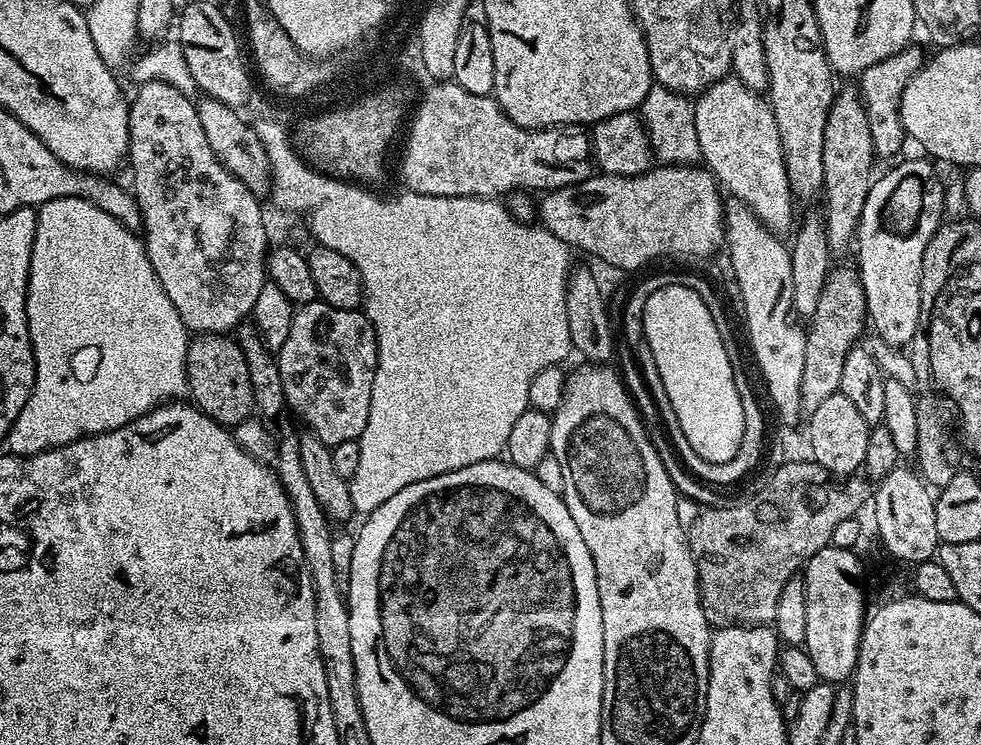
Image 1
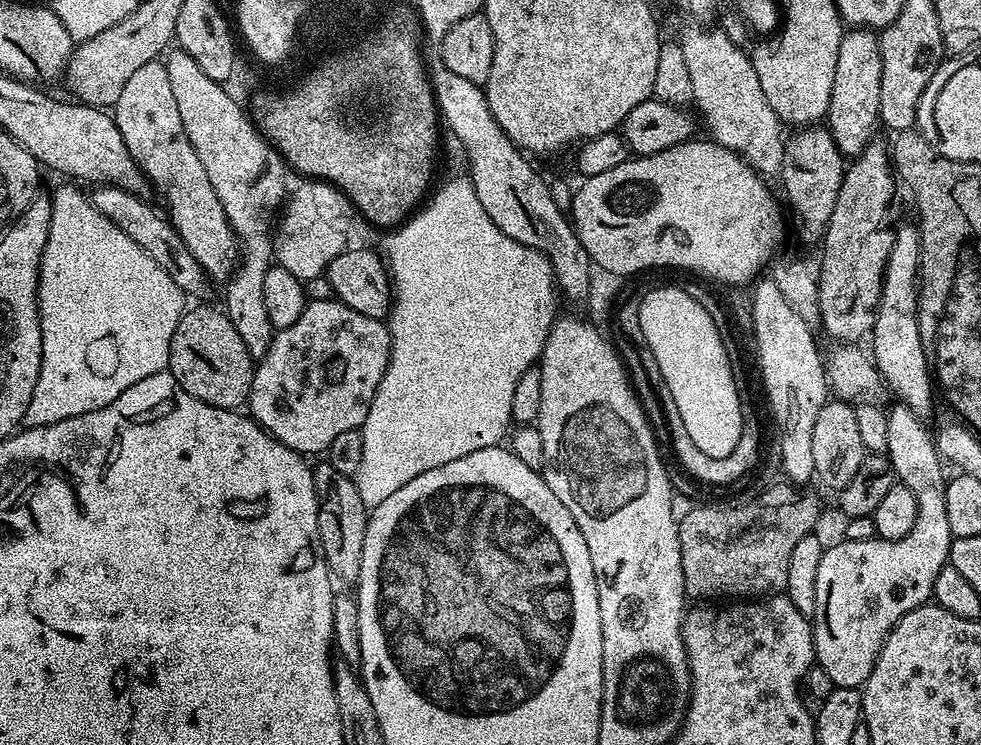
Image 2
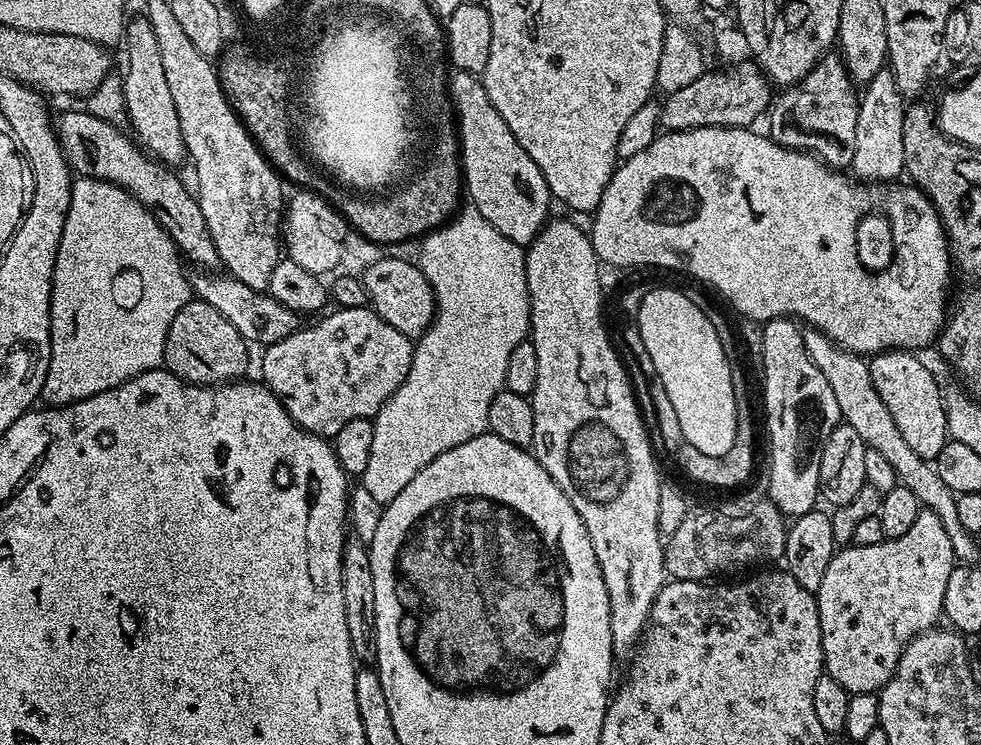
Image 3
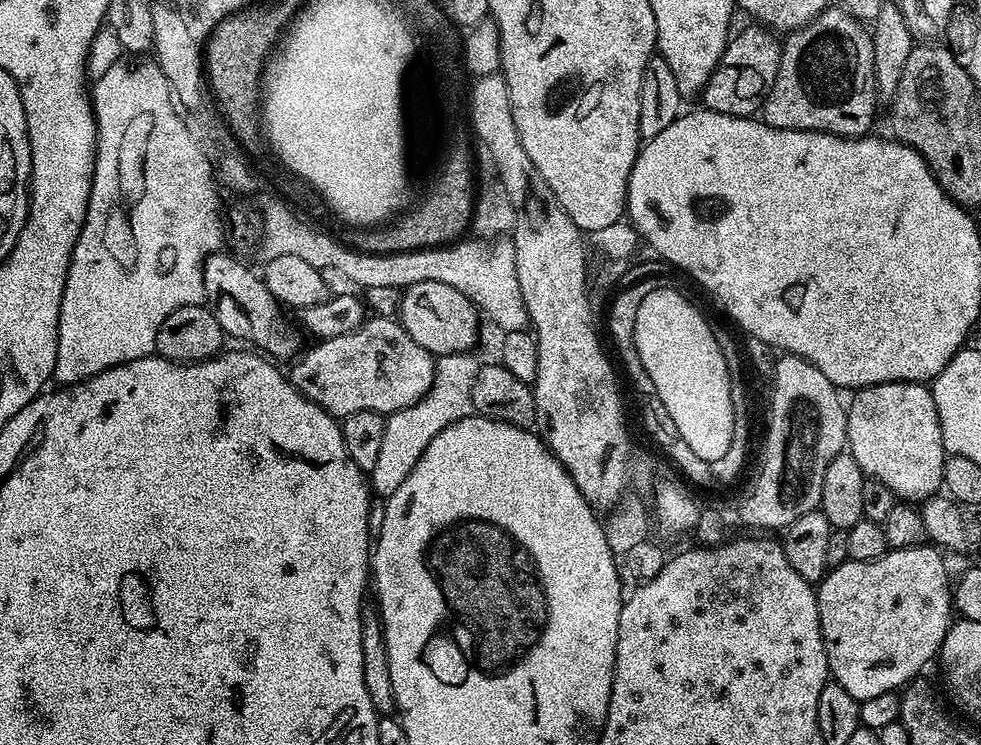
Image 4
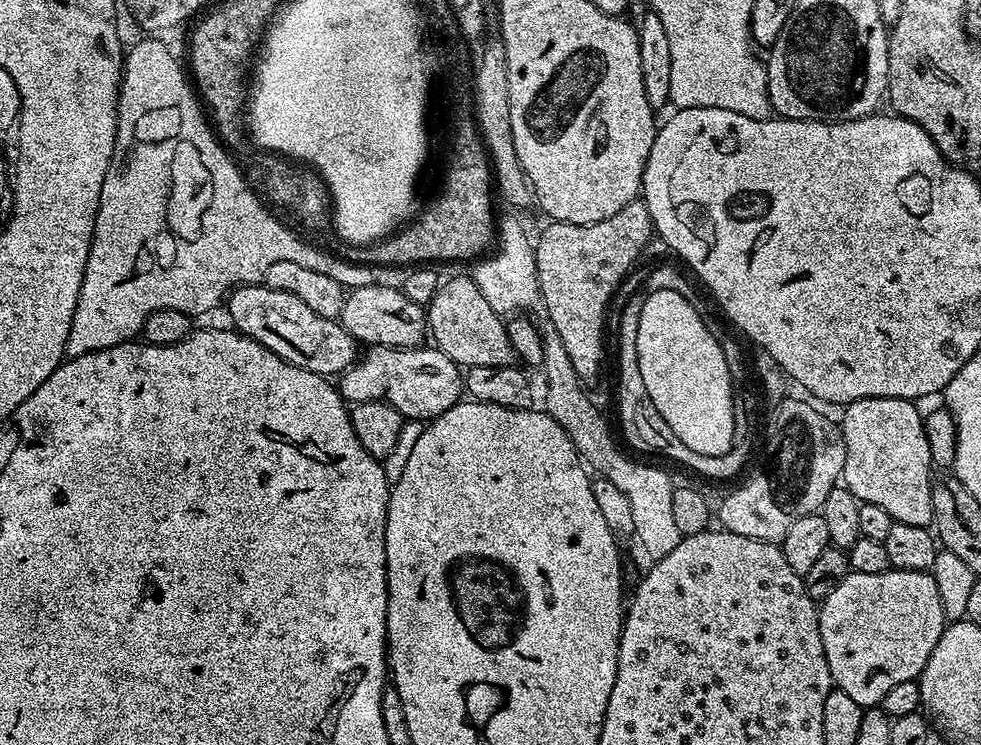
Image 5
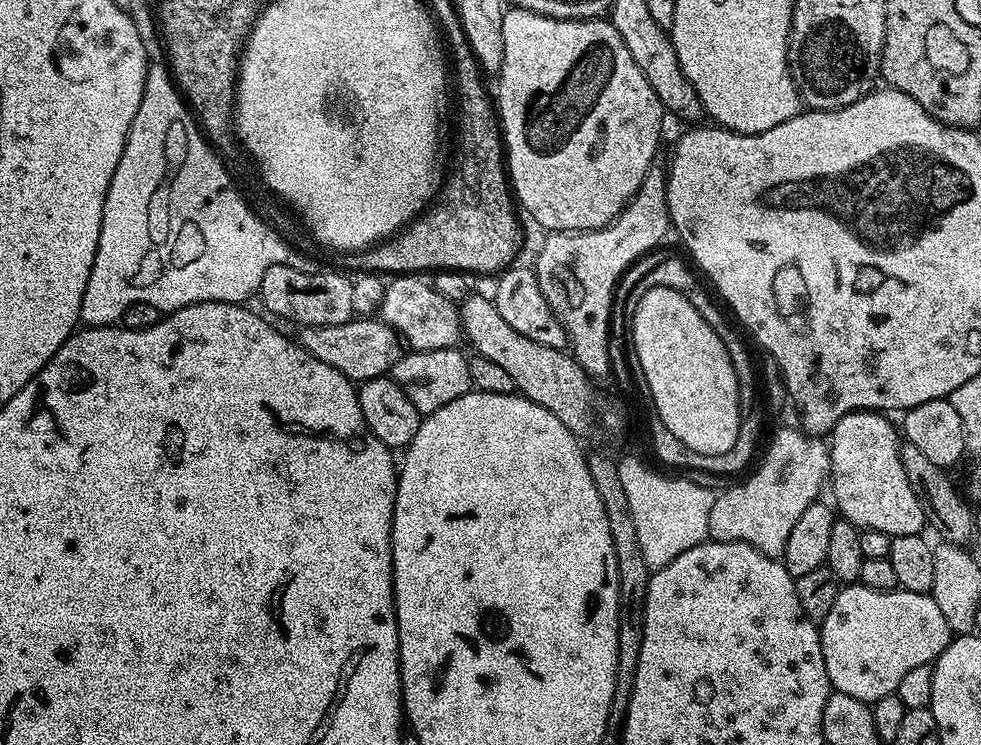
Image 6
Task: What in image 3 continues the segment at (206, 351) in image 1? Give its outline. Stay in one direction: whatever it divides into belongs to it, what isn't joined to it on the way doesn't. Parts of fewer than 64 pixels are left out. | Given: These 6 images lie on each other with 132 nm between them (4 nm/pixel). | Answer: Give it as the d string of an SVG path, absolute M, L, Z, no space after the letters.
M193 298L188 301L178 314L174 314L174 322L170 322L170 330L164 347L163 367L174 373L180 380L190 384L215 386L221 382L236 382L248 368L248 341L214 310L206 301Z

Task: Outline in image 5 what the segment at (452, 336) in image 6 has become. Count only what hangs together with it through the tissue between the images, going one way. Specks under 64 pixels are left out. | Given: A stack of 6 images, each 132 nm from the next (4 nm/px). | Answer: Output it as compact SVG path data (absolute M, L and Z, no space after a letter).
M385 282L351 289L344 297L338 317L340 324L364 346L381 344L387 348L415 348L426 340L426 312L419 304L406 298L399 287Z

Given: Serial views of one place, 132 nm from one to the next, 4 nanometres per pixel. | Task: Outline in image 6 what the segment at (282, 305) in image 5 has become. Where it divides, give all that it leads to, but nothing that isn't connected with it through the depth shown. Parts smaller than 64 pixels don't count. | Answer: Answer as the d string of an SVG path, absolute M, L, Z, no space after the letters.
M353 318L338 326L304 326L299 329L298 343L310 354L328 366L334 366L346 379L353 382L373 380L391 373L392 367L400 361L402 341L389 324L379 318L359 320Z

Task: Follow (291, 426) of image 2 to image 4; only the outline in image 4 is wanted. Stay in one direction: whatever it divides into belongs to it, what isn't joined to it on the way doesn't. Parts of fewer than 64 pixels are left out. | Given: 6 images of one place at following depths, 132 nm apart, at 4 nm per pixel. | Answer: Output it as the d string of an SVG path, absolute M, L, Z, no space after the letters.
M373 315L365 319L358 330L350 334L338 334L338 338L320 340L313 348L305 347L295 357L291 365L290 379L292 384L307 399L322 406L328 413L337 418L358 414L358 410L374 410L381 414L391 414L406 406L414 406L430 390L436 373L436 360L400 325L399 319Z

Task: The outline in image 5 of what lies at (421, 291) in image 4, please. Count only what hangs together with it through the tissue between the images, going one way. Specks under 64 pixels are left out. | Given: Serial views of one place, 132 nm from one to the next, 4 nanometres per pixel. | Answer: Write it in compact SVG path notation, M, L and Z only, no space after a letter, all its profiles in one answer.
M471 275L452 276L441 283L434 298L426 305L426 328L435 347L446 354L461 369L474 366L506 366L512 364L514 353L508 337L508 325L501 313L495 312L482 298L482 290Z

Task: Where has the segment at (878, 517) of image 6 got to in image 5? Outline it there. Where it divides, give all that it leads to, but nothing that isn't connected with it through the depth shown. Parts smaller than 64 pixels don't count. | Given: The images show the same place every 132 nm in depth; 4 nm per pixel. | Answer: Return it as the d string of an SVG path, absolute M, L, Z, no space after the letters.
M862 398L843 409L842 431L846 442L846 466L842 477L843 487L857 497L861 504L882 506L897 524L929 527L932 524L932 486L934 463L930 442L924 429L925 417L911 400L902 398Z

